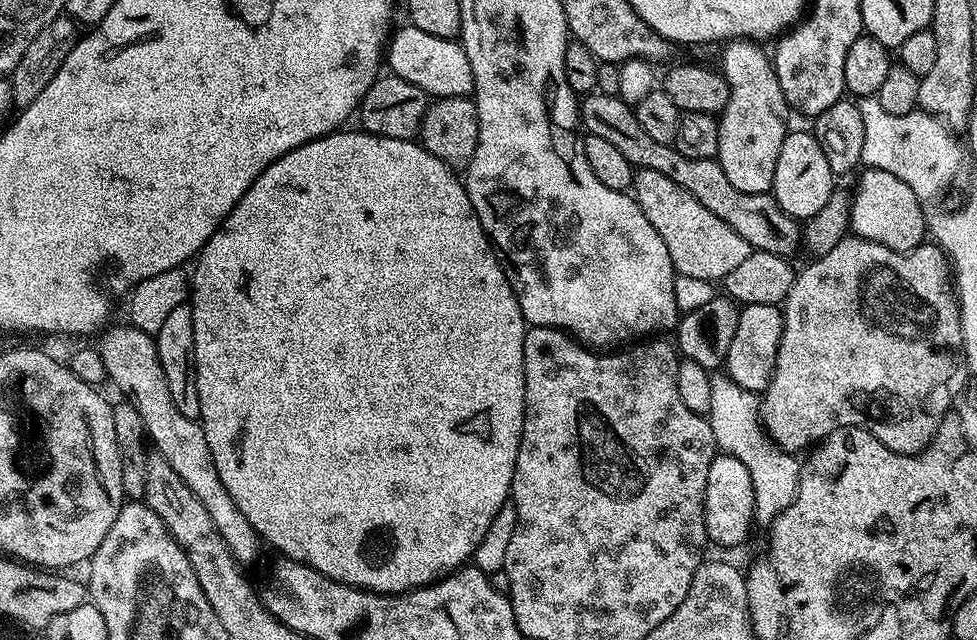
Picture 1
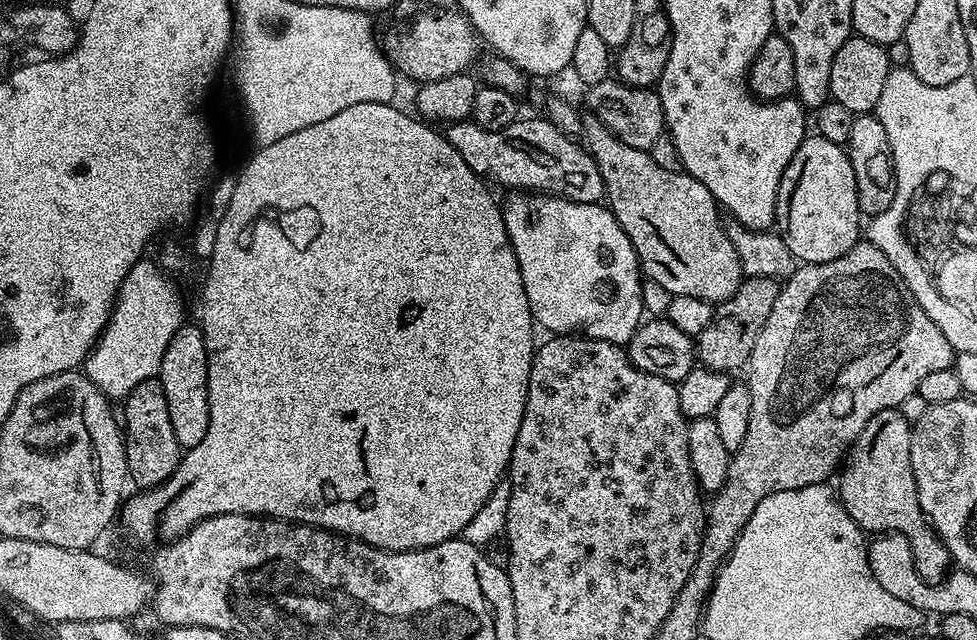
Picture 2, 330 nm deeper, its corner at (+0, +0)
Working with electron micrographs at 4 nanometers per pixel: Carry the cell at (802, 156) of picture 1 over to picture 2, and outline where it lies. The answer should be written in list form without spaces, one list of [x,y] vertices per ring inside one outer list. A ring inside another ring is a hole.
[[[818,134],[805,136],[797,152],[790,158],[778,186],[775,227],[779,236],[790,246],[790,254],[806,264],[821,264],[842,258],[862,240],[862,213],[858,202],[858,186],[854,182],[854,166],[850,166],[847,151]]]

